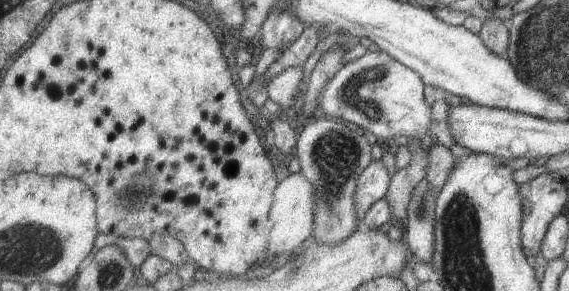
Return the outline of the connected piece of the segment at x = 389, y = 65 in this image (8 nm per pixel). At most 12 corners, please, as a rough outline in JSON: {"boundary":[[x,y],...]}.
{"boundary":[[376,48],[343,63],[320,114],[421,139],[419,75]]}

